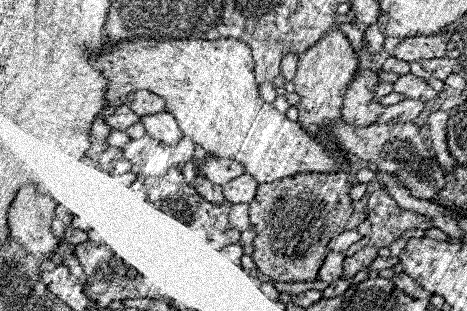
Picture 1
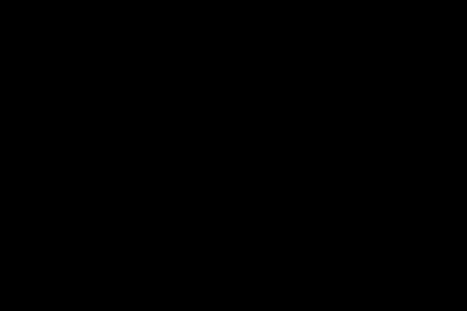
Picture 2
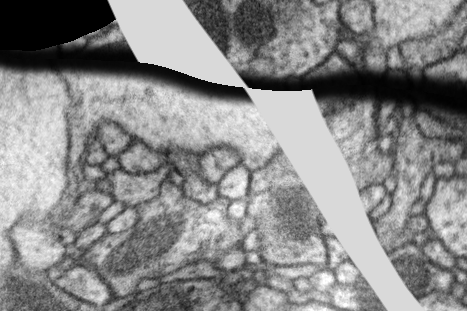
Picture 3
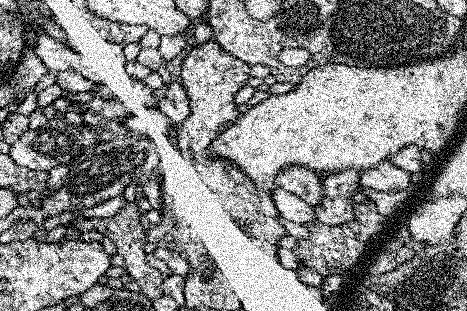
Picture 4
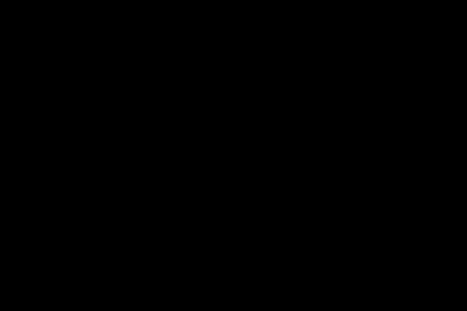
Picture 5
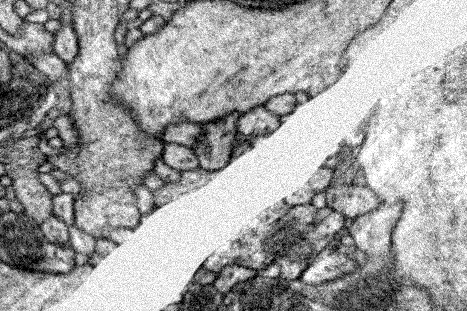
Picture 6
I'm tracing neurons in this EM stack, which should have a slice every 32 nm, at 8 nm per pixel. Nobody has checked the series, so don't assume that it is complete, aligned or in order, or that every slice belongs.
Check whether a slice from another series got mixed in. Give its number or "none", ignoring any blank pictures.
none

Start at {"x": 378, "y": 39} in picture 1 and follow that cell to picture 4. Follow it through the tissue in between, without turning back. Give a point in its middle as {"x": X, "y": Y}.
{"x": 170, "y": 47}

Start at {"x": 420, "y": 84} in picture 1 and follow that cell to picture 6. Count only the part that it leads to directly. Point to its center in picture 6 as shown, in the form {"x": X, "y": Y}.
{"x": 37, "y": 40}

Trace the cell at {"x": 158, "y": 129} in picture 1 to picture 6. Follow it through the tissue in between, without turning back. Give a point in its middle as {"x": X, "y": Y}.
{"x": 254, "y": 122}

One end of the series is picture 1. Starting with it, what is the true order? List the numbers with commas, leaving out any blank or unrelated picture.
1, 3, 4, 6

